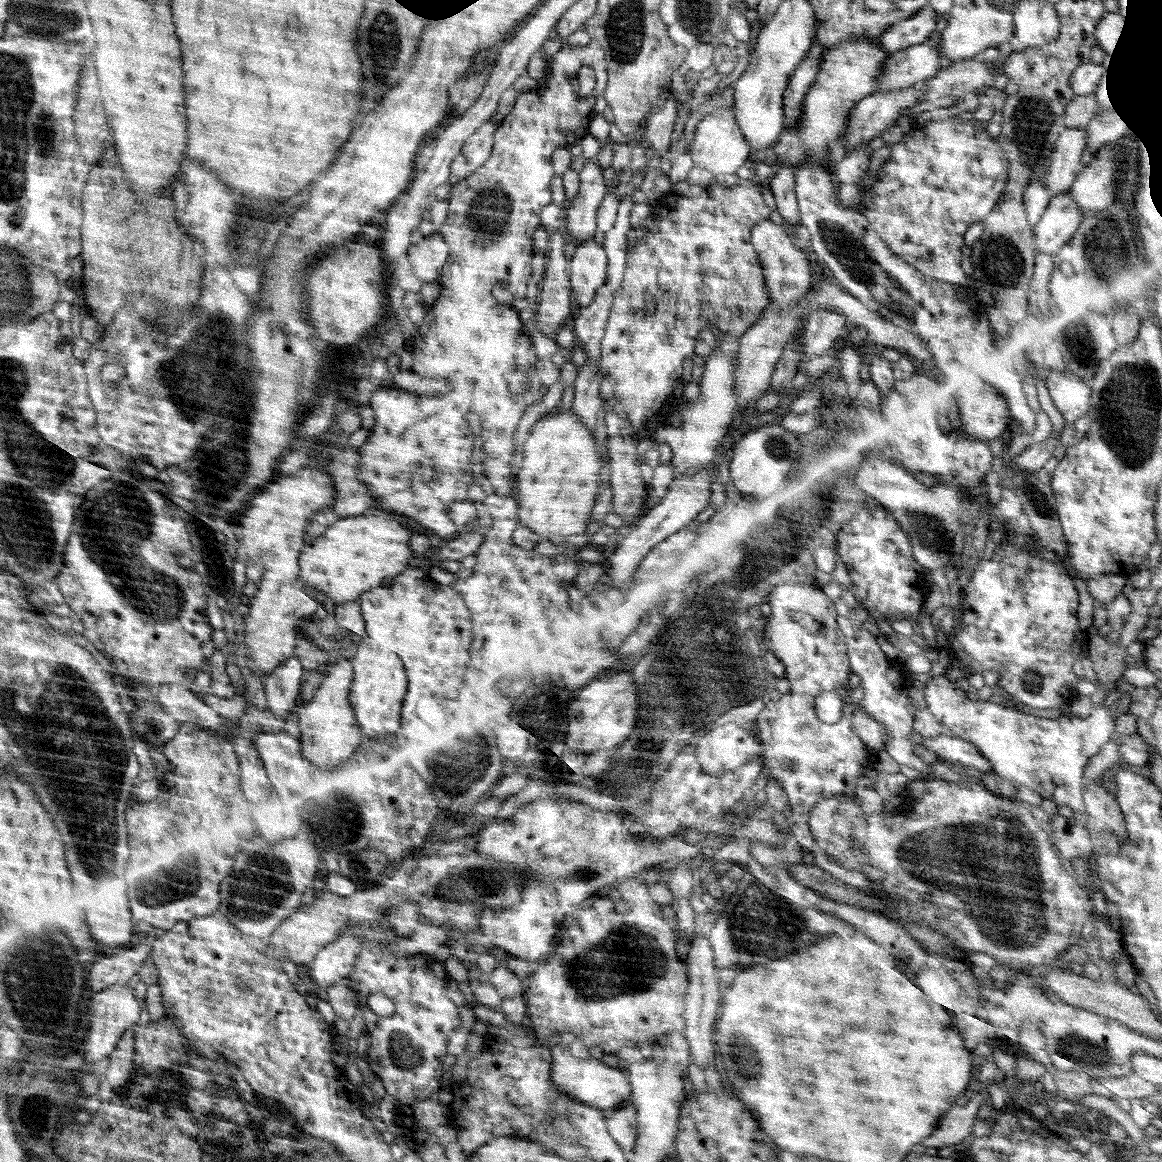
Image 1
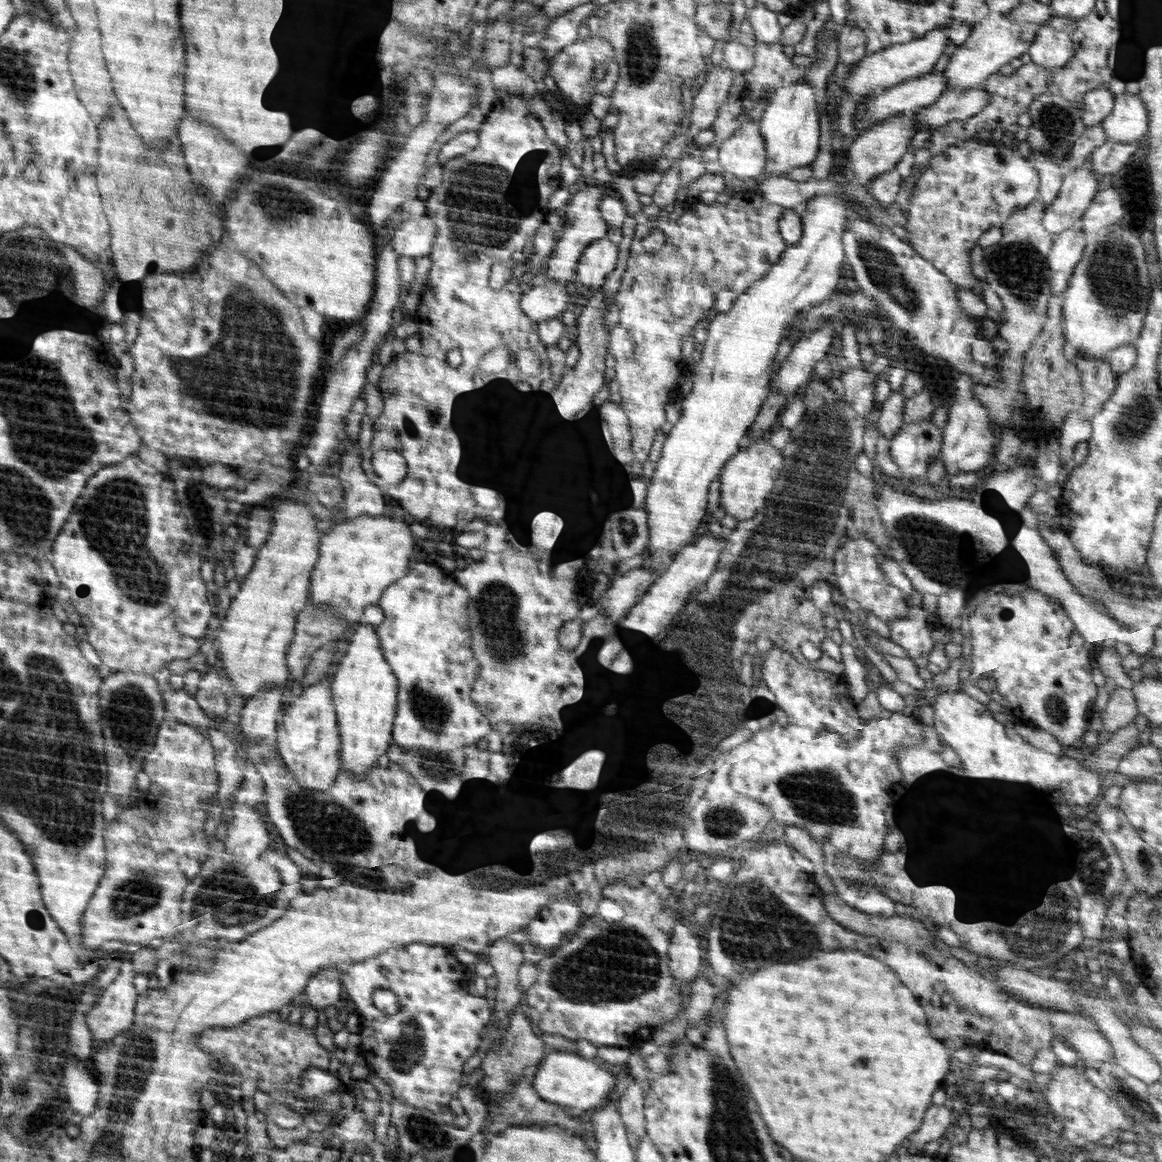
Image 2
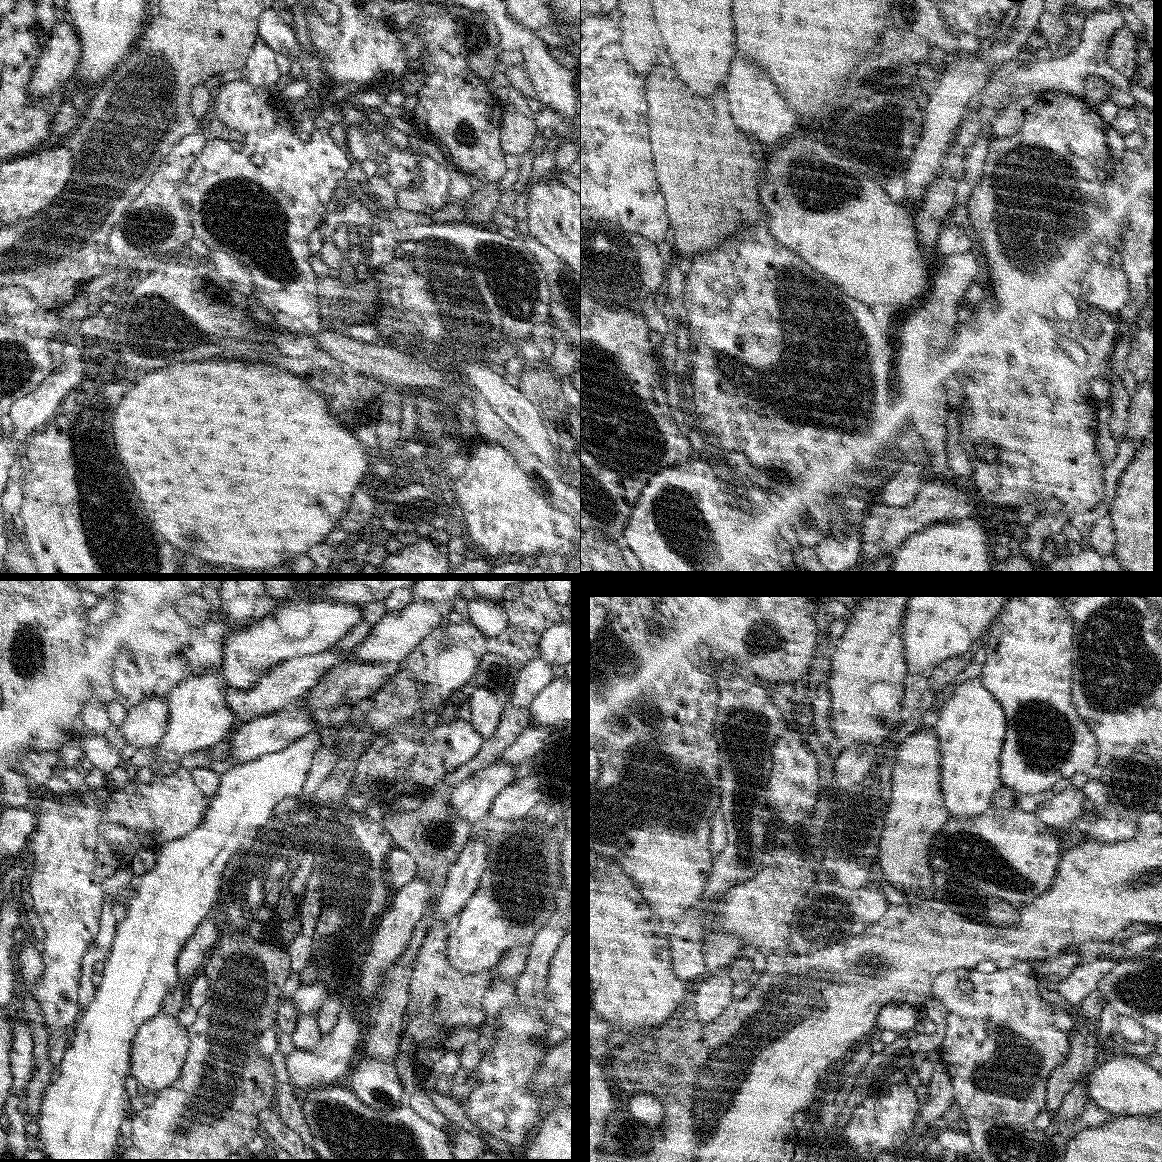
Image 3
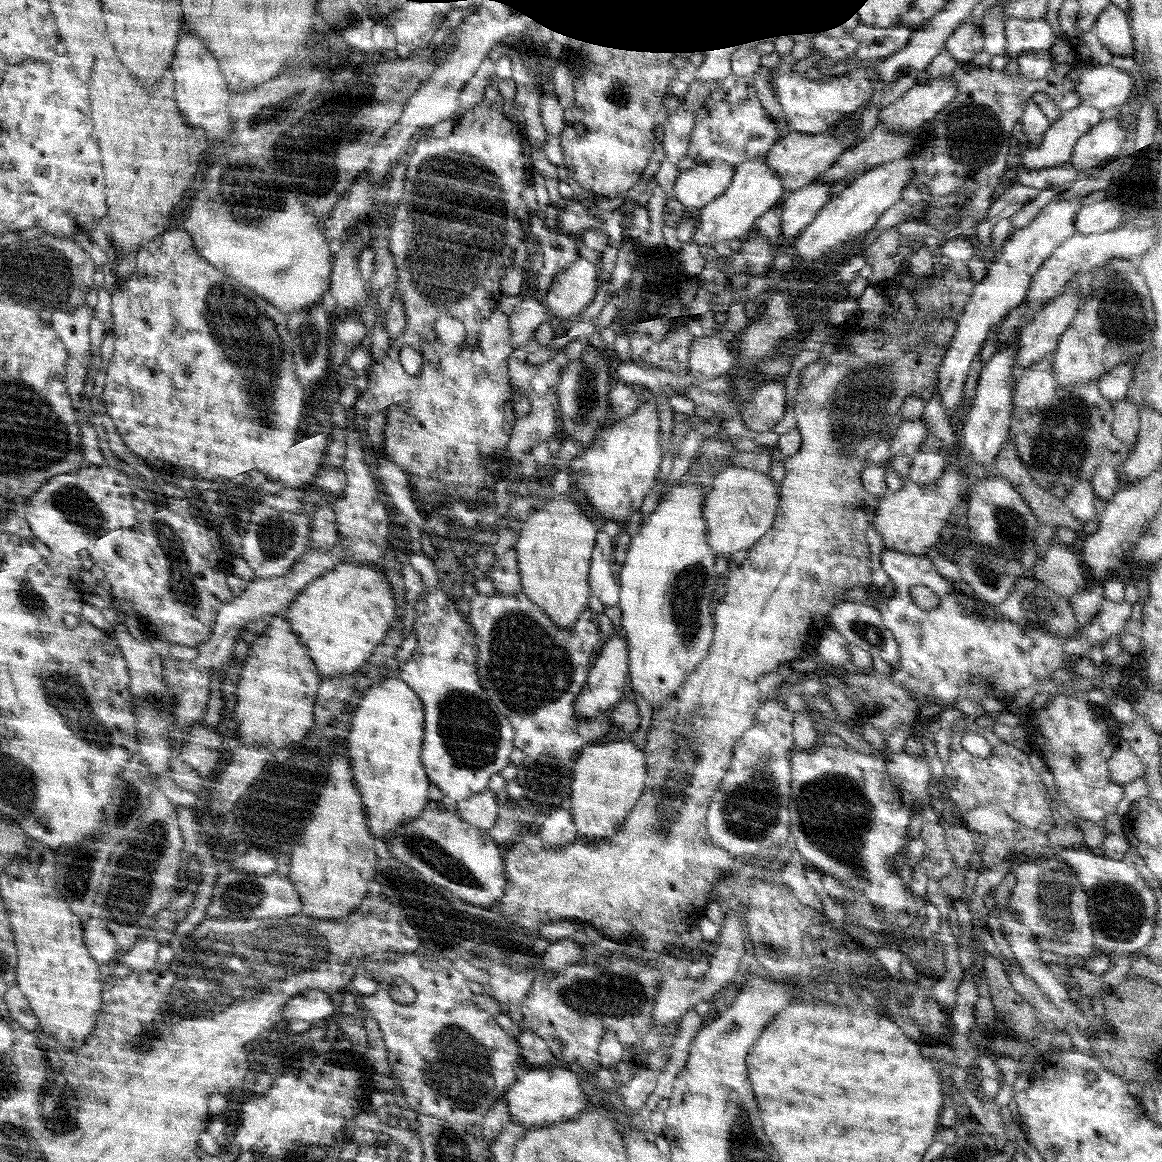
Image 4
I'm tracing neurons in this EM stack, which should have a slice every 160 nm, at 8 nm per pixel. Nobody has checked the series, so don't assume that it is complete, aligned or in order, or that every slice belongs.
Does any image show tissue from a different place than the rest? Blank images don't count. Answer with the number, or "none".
none

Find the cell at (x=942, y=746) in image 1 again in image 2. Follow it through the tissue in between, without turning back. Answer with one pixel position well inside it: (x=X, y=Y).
(x=919, y=766)

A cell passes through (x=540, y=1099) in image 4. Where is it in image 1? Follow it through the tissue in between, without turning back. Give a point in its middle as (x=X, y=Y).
(x=592, y=1083)

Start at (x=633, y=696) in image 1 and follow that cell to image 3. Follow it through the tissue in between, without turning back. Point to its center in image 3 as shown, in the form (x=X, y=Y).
(x=26, y=187)

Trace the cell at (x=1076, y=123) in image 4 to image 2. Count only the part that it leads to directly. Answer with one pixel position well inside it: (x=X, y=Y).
(x=1097, y=103)

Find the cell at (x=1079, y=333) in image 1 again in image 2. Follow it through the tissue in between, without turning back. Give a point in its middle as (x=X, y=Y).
(x=1098, y=381)

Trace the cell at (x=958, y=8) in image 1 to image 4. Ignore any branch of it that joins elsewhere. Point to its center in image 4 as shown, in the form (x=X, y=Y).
(x=922, y=103)

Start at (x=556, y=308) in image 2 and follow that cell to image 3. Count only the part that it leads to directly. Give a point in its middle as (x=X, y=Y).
(x=1106, y=287)

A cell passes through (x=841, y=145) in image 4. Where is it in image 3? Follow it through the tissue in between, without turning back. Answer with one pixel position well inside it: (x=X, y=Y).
(x=289, y=681)

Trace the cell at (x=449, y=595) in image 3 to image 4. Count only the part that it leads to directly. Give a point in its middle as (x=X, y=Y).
(x=967, y=41)

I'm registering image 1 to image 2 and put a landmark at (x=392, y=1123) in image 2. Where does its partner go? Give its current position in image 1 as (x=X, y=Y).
(x=385, y=1128)

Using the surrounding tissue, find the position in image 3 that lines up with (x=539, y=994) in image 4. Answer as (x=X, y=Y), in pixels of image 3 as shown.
(x=1099, y=994)

